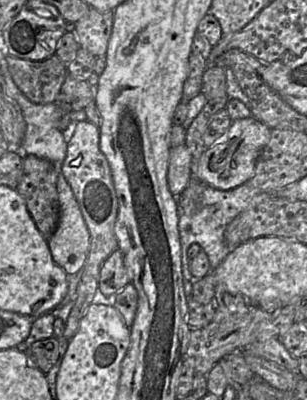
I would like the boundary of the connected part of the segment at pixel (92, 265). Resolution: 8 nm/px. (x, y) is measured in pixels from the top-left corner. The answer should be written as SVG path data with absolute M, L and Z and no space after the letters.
M90 121L78 122L67 143L67 155L61 168L62 175L71 186L90 233L88 257L82 269L74 306L65 323L63 338L66 340L71 340L76 334L82 317L93 302L94 295L99 287L102 266L108 257L118 250L118 242L114 234L114 225L118 214L118 199L111 169L105 155L100 150L99 141L100 132L95 124Z

